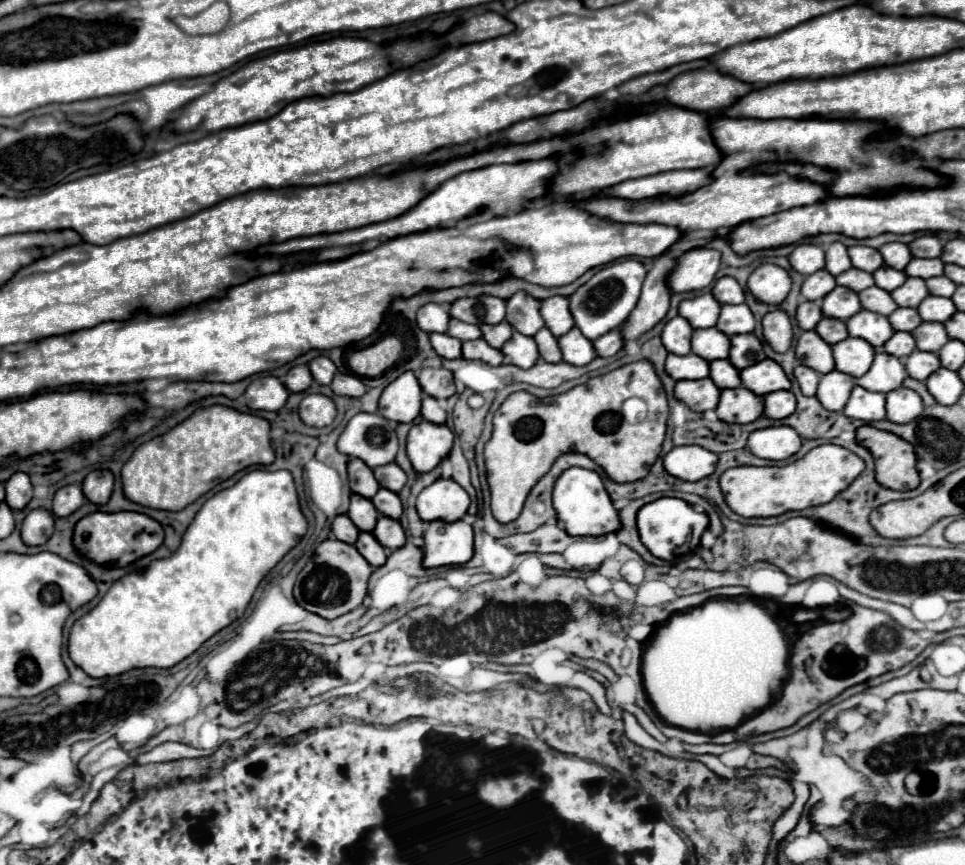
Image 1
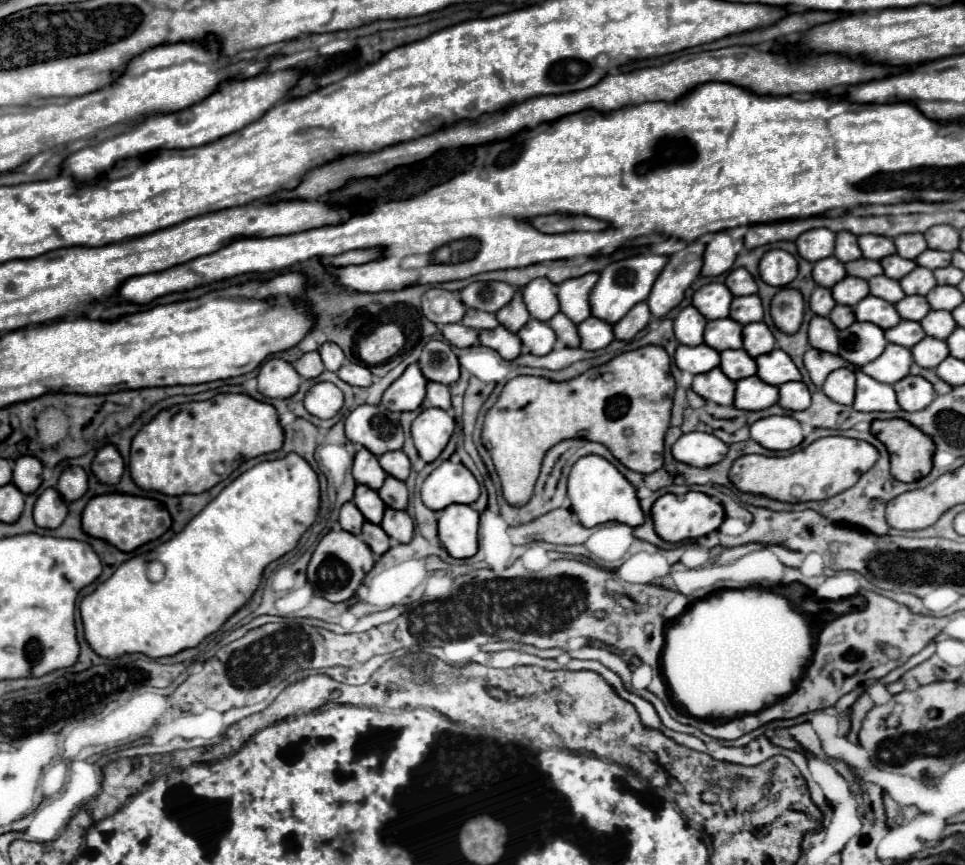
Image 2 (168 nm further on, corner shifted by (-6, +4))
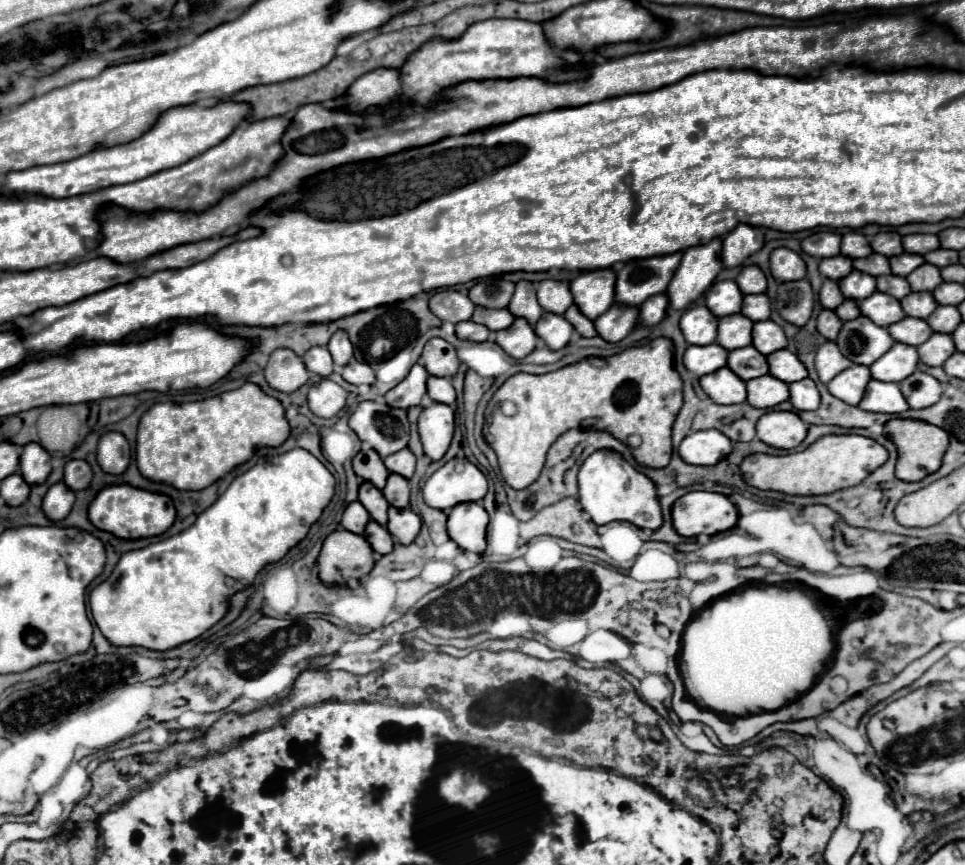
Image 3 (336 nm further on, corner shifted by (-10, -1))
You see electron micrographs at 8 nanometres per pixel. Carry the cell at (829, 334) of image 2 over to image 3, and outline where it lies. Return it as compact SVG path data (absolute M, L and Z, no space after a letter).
M821 310L821 314L817 316L817 330L827 340L835 340L841 326L843 326L843 322L839 320L839 316L833 310Z

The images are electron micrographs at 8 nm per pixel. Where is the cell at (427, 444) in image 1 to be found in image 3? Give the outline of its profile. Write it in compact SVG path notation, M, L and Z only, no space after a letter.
M435 402L419 414L419 436L423 450L431 460L441 460L447 452L455 430L455 414L451 406Z

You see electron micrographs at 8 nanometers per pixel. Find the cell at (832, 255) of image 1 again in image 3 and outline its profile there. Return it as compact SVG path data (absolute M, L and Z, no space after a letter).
M847 232L843 236L843 242L841 242L841 254L849 256L849 258L865 258L869 256L873 250L867 242L867 238L859 232Z

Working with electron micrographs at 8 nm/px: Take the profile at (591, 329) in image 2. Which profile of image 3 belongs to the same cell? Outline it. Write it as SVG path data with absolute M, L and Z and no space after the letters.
M613 304L605 314L595 320L595 328L601 338L607 342L623 340L639 322L639 308L637 306L623 306Z

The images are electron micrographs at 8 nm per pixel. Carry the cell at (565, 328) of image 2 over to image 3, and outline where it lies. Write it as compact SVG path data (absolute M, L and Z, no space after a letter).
M575 304L565 312L565 318L575 326L575 330L577 330L581 336L587 336L587 338L597 336L595 326L593 326L593 320L589 320L587 316L583 316Z

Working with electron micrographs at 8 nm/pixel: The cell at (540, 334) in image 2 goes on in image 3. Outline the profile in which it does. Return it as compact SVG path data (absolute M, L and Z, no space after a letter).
M545 312L539 318L539 322L535 324L535 332L539 338L545 340L545 344L551 350L561 350L569 342L569 338L573 334L573 326L561 314L547 314Z

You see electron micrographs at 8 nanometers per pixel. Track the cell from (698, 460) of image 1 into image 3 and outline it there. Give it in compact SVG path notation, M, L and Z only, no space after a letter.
M697 430L683 438L679 446L679 456L687 464L711 466L725 458L733 448L733 442L721 430Z

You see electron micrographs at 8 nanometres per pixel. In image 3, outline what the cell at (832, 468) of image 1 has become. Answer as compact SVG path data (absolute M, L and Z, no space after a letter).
M829 434L815 440L809 448L801 452L791 452L785 456L771 454L751 454L741 462L743 478L761 490L777 490L785 494L813 496L813 494L829 494L835 490L857 486L887 462L887 450L875 440L859 434Z

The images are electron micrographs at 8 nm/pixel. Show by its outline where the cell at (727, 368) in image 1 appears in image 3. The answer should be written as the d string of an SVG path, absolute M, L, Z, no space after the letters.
M745 346L745 348L739 348L739 350L731 350L727 366L745 382L769 372L767 358L763 354L759 354L759 350L755 350L755 346Z

